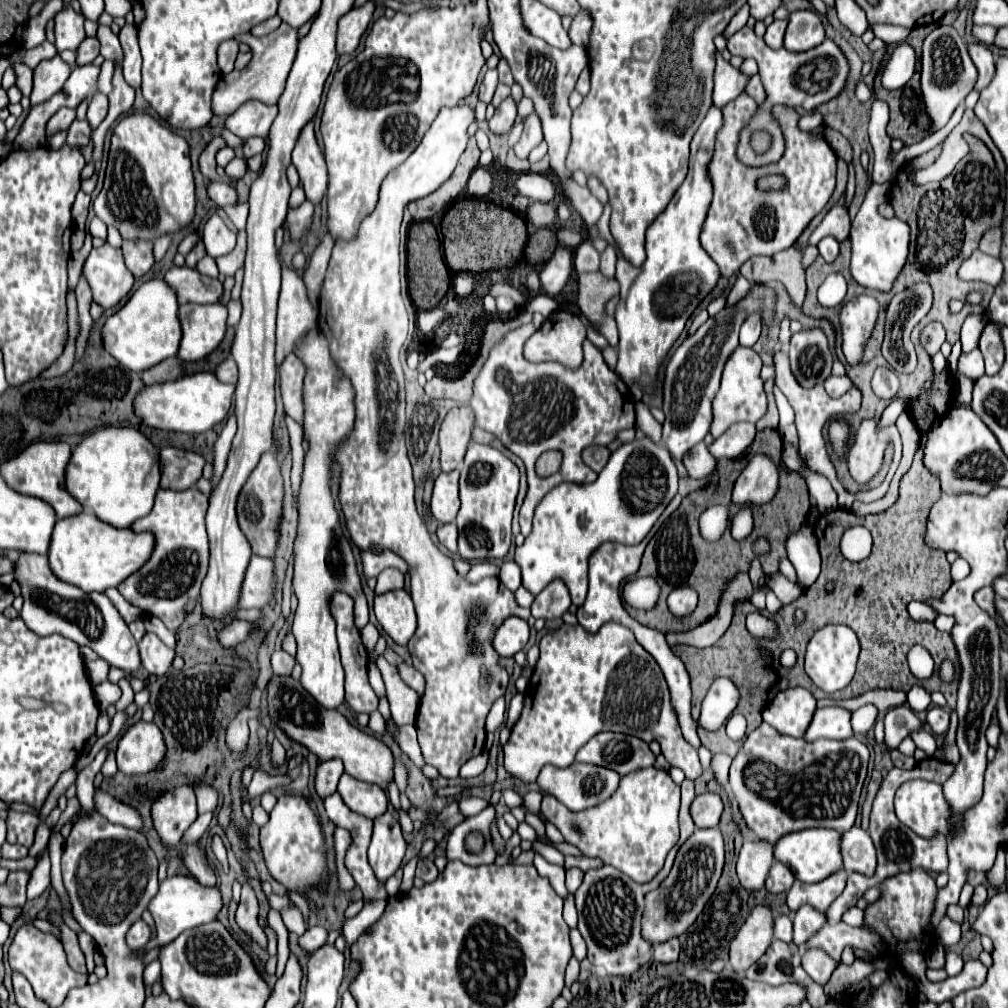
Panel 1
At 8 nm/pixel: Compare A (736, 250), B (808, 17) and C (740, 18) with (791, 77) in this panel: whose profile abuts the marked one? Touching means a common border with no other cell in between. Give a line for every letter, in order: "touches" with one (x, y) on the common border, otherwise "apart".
A: touches (737, 142)
B: touches (803, 51)
C: touches (736, 32)

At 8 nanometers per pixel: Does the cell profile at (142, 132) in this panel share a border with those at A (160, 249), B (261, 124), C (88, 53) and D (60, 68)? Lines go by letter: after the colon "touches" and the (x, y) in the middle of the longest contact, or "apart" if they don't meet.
A: touches (163, 235)
B: apart
C: apart
D: apart

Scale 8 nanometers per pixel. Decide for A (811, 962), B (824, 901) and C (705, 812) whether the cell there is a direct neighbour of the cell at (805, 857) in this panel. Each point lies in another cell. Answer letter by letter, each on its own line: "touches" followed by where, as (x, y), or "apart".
A: apart
B: touches (819, 880)
C: apart

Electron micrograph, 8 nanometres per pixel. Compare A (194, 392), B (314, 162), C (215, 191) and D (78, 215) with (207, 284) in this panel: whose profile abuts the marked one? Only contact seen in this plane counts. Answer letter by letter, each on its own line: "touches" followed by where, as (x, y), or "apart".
A: apart
B: apart
C: apart
D: apart

